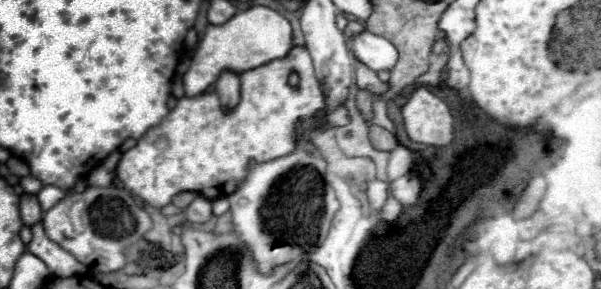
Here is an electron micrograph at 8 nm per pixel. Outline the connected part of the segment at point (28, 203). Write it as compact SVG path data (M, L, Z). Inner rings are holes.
M24 194L22 200L20 200L20 214L22 214L22 220L24 220L26 226L40 222L42 220L42 208L38 204L38 198Z

